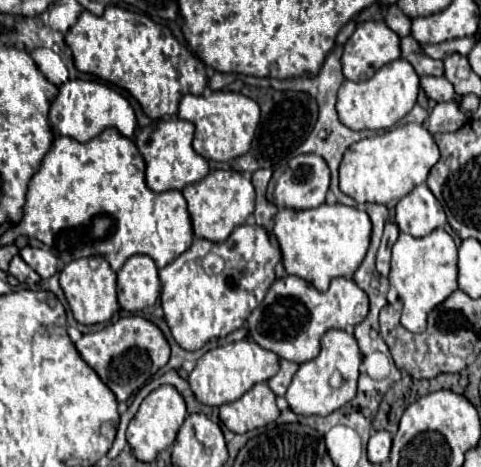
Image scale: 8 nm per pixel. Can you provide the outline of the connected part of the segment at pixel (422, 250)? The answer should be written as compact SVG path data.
M437 228L437 232L431 232L425 238L413 238L401 232L393 246L389 284L399 292L399 298L403 302L401 324L409 332L423 332L427 324L427 314L437 304L445 302L455 290L459 290L455 240L443 228Z

